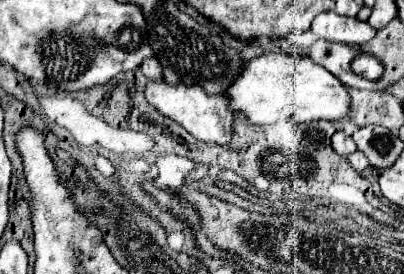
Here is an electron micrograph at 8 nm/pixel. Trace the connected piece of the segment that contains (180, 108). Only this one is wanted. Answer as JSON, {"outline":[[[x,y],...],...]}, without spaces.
{"outline":[[[155,80],[147,86],[145,96],[149,100],[149,104],[153,104],[163,116],[171,118],[173,122],[177,122],[179,126],[183,126],[191,136],[195,136],[197,140],[211,144],[211,146],[227,146],[231,144],[231,130],[233,130],[233,120],[235,120],[235,112],[231,112],[231,108],[227,108],[227,98],[223,96],[207,96],[203,92],[201,86],[169,86],[165,80]]]}

